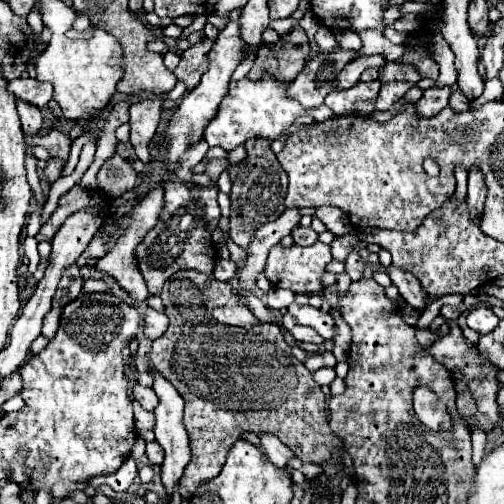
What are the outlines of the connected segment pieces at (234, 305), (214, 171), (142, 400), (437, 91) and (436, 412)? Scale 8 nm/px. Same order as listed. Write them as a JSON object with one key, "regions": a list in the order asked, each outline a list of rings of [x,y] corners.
{"regions":[[[[181,270],[181,272],[177,272],[175,276],[171,276],[171,278],[165,282],[165,288],[163,288],[161,298],[163,298],[165,314],[169,316],[169,328],[167,328],[167,332],[165,332],[161,338],[157,338],[157,340],[153,342],[151,352],[149,352],[149,368],[151,368],[153,372],[159,372],[165,380],[169,380],[169,382],[173,384],[173,388],[175,388],[175,390],[183,396],[183,400],[185,400],[185,418],[183,418],[183,422],[185,422],[187,432],[191,434],[191,454],[193,454],[193,456],[191,456],[191,462],[187,464],[187,470],[185,470],[181,482],[179,482],[179,494],[181,494],[183,500],[191,500],[191,496],[193,496],[203,484],[207,484],[209,480],[213,480],[213,478],[221,472],[221,468],[223,468],[223,464],[225,464],[225,458],[227,458],[227,452],[235,446],[235,442],[241,438],[243,432],[253,432],[253,434],[257,434],[257,436],[261,436],[261,434],[273,434],[273,436],[277,436],[285,446],[289,446],[303,462],[311,462],[311,464],[325,464],[325,462],[329,462],[329,460],[333,458],[333,452],[339,452],[339,450],[341,450],[341,462],[343,462],[343,466],[349,470],[347,474],[349,474],[351,480],[353,480],[355,470],[353,470],[351,456],[345,452],[343,442],[329,430],[325,394],[321,392],[321,386],[315,384],[313,374],[305,368],[305,364],[301,364],[301,362],[293,356],[291,346],[283,340],[283,332],[281,332],[279,326],[275,326],[275,324],[261,324],[261,322],[253,316],[253,312],[247,308],[245,300],[243,300],[237,292],[233,292],[233,286],[231,286],[229,282],[219,282],[219,280],[215,280],[213,274],[199,274],[199,272],[195,272],[195,270]]],[[[215,158],[215,160],[209,160],[209,162],[207,162],[207,166],[205,166],[205,174],[207,174],[213,182],[217,182],[219,174],[221,174],[227,166],[229,166],[227,158]]],[[[137,384],[137,386],[133,386],[133,398],[145,408],[145,410],[149,410],[149,412],[153,412],[155,408],[157,408],[157,394],[153,392],[153,388],[145,388],[145,386],[141,386],[141,384]]],[[[429,88],[423,92],[421,100],[415,104],[415,112],[421,118],[431,118],[449,104],[449,96],[451,96],[451,88]]],[[[427,386],[413,388],[413,410],[415,416],[433,432],[453,430],[453,416],[443,402],[439,402],[437,394]]]]}

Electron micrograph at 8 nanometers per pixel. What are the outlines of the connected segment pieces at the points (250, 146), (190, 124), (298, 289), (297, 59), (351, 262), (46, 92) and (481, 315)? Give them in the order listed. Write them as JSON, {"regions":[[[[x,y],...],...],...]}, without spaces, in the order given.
{"regions":[[[[251,140],[245,142],[245,150],[247,150],[247,160],[245,164],[239,168],[239,174],[233,182],[233,190],[231,190],[231,240],[241,246],[243,250],[247,250],[249,254],[249,244],[255,236],[255,230],[261,228],[267,222],[277,220],[283,210],[285,210],[285,194],[287,194],[287,174],[281,170],[281,164],[277,162],[273,150],[271,148],[271,140]]],[[[229,22],[225,30],[221,30],[219,38],[215,40],[215,46],[211,50],[211,62],[209,62],[209,70],[203,74],[201,82],[197,88],[193,88],[181,102],[181,106],[173,112],[173,118],[167,126],[165,132],[165,140],[169,142],[169,160],[167,166],[173,166],[179,162],[179,156],[195,142],[199,142],[203,138],[203,130],[207,126],[207,122],[217,114],[217,108],[221,104],[221,100],[225,98],[225,94],[229,92],[229,80],[231,74],[235,72],[237,64],[243,60],[243,42],[239,38],[239,24],[237,22]]],[[[315,242],[313,246],[273,246],[267,258],[265,274],[277,288],[287,288],[295,294],[319,292],[325,266],[331,262],[329,246]]],[[[297,28],[277,44],[263,44],[247,78],[261,80],[265,74],[271,74],[281,82],[293,82],[303,70],[309,52],[311,48],[307,44],[307,34],[303,28]]],[[[351,252],[344,263],[345,272],[350,276],[352,281],[357,281],[363,277],[365,262],[358,252]]],[[[33,78],[11,80],[7,84],[7,92],[13,94],[15,100],[29,102],[37,108],[45,108],[47,102],[51,100],[51,94],[53,94],[49,82],[39,82],[39,80],[33,80]]],[[[485,306],[473,308],[467,316],[467,326],[477,334],[489,334],[497,328],[497,324],[499,324],[499,318],[493,314],[491,308],[485,308]]]]}

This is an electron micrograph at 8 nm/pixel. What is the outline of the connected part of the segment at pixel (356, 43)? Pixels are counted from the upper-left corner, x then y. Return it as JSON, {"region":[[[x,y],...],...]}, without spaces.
{"region":[[[333,32],[333,36],[337,38],[337,42],[341,44],[343,50],[361,48],[361,40],[359,40],[359,36],[355,36],[355,32]]]}

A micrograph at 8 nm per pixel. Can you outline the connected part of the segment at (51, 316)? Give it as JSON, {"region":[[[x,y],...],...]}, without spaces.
{"region":[[[51,308],[43,320],[43,330],[41,334],[47,338],[53,338],[57,328],[59,328],[59,318],[61,318],[61,308]]]}

